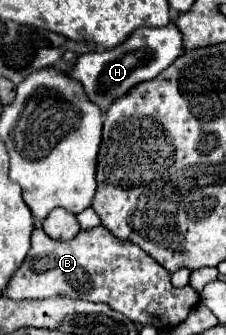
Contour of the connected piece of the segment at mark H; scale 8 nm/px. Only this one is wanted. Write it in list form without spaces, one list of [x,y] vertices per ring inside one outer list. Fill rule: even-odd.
[[[173,23],[157,29],[141,27],[115,49],[81,55],[73,69],[69,71],[69,77],[83,85],[83,91],[91,103],[95,103],[101,111],[107,111],[117,97],[123,97],[139,83],[157,77],[165,67],[169,67],[179,57],[181,51],[183,51],[181,33],[175,29]]]

